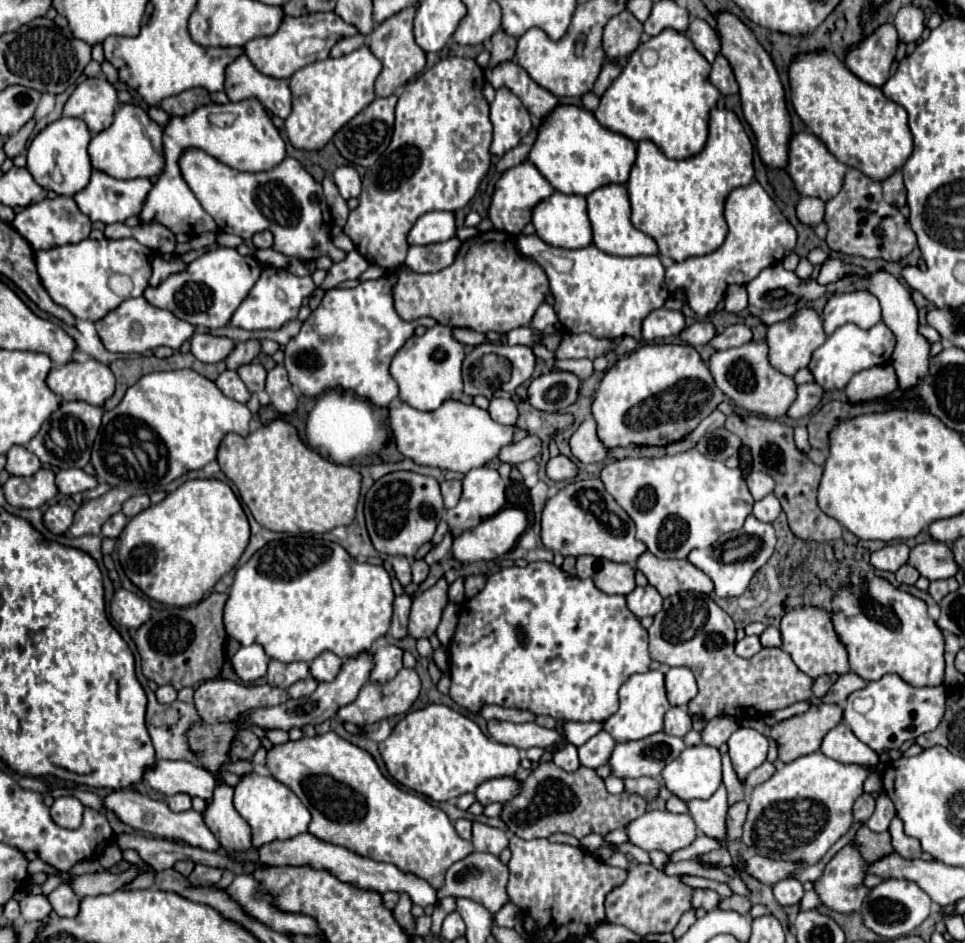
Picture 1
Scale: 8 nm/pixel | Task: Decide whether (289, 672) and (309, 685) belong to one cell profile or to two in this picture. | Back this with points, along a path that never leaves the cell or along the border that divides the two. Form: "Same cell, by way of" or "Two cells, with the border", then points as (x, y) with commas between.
Two cells, with the border (287, 690), (288, 687), (296, 683), (296, 681), (301, 681), (302, 679), (307, 679), (309, 676), (311, 676)

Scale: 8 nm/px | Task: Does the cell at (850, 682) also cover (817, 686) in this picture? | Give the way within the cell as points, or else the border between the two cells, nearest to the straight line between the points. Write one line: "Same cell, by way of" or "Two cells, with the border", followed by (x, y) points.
Two cells, with the border (822, 699), (824, 698), (824, 695), (826, 695), (826, 693), (830, 690), (830, 687), (838, 680), (839, 676)

